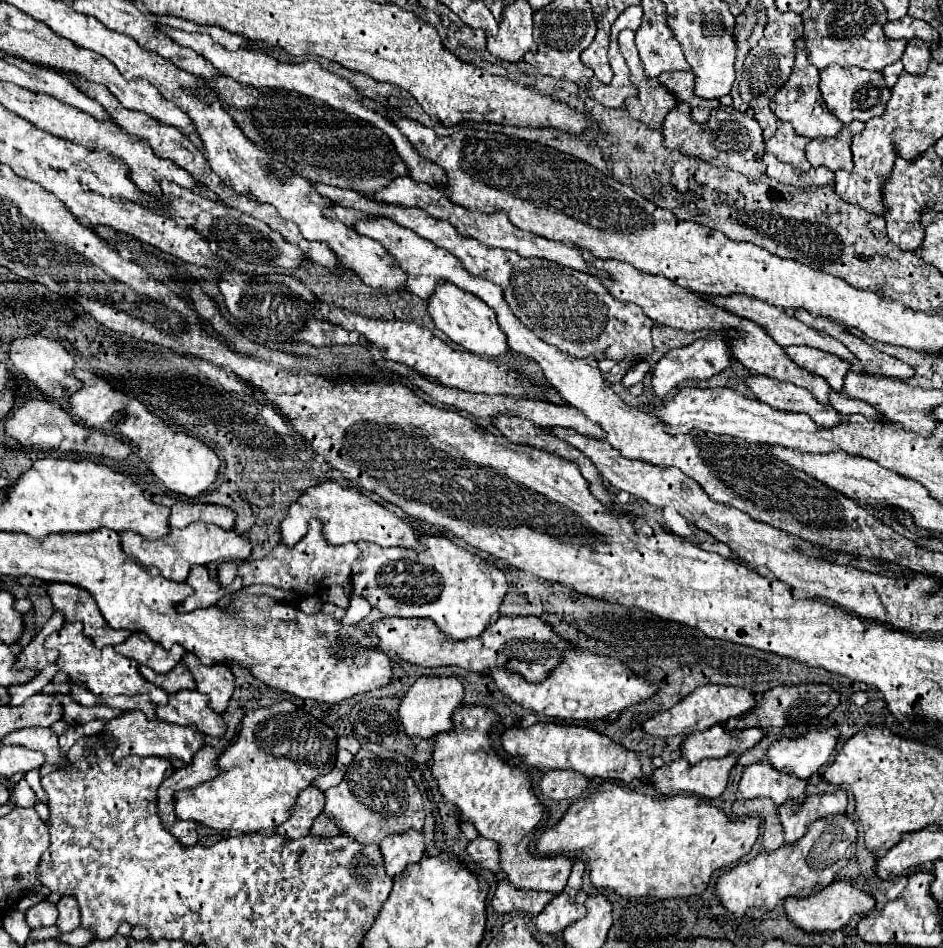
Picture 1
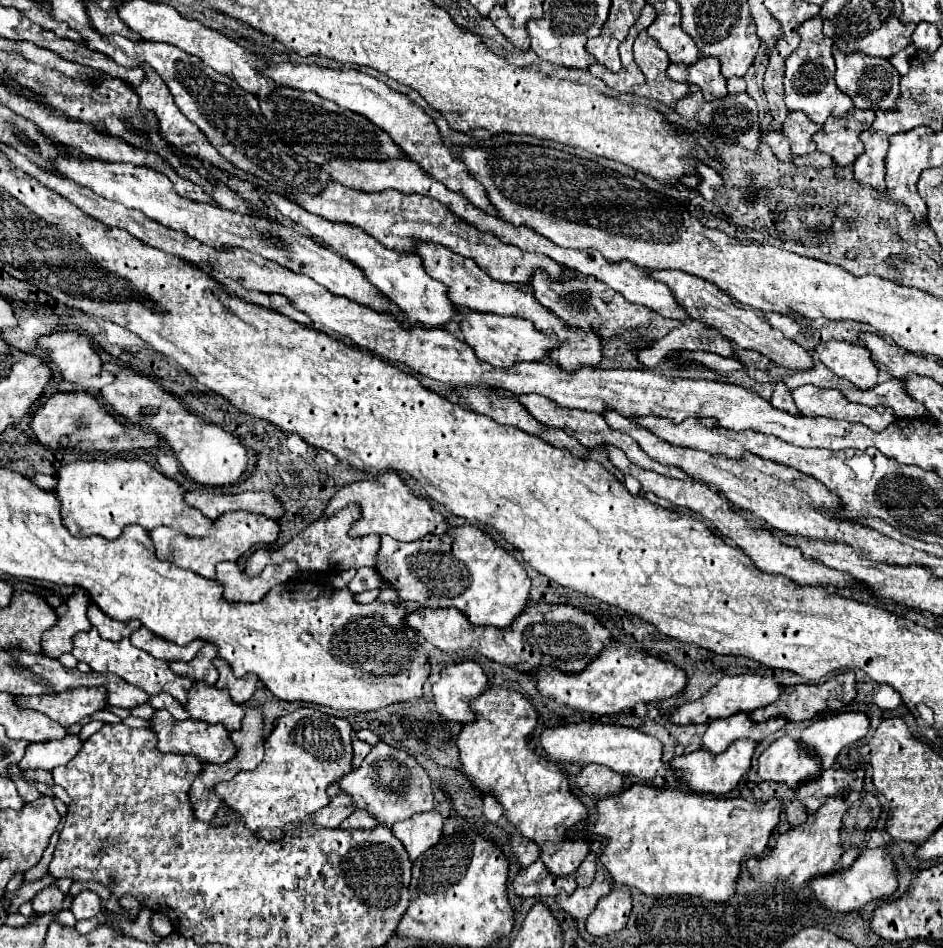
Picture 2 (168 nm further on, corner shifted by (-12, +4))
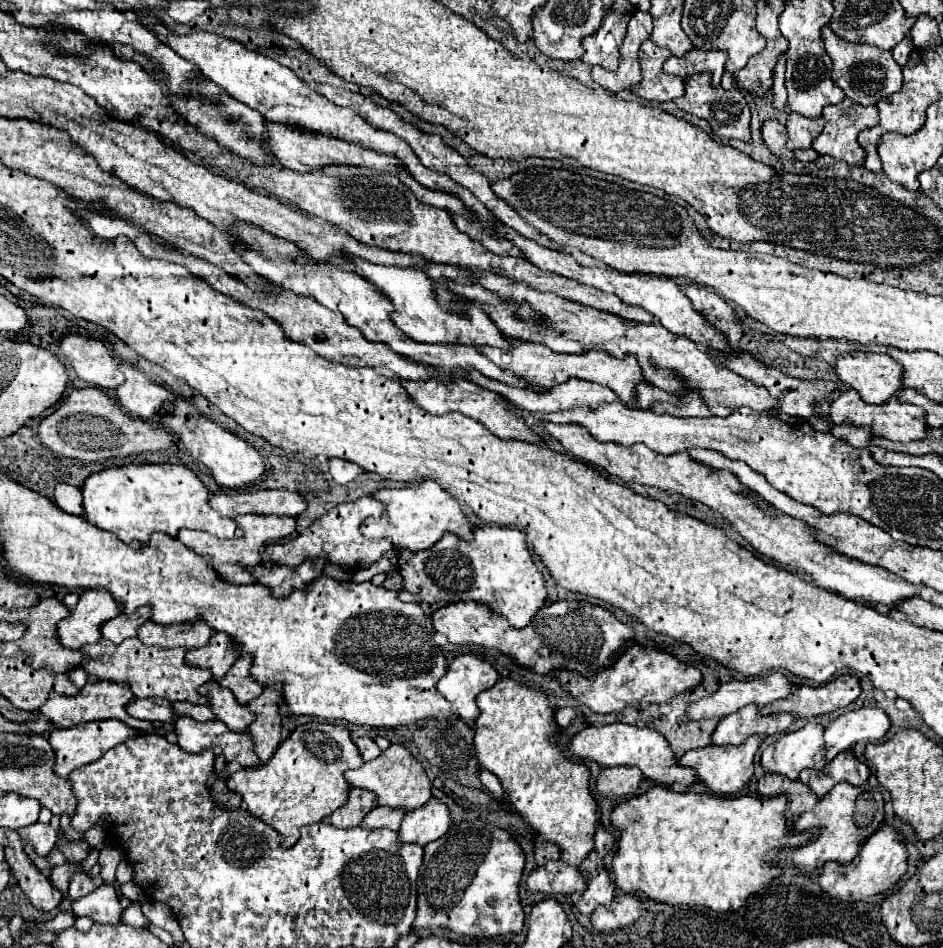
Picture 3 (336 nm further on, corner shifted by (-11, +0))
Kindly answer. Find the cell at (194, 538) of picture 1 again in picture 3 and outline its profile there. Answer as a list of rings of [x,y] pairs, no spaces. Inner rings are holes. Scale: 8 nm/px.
[[[244,514],[240,518],[240,526],[244,530],[244,536],[242,538],[234,538],[234,540],[220,540],[208,532],[196,532],[196,530],[180,530],[178,538],[180,542],[194,550],[196,554],[208,554],[218,570],[218,574],[226,580],[226,582],[240,582],[240,584],[246,584],[246,582],[256,582],[254,576],[248,572],[248,568],[260,564],[262,560],[262,546],[266,542],[276,542],[280,538],[286,538],[290,536],[294,530],[296,530],[296,518],[292,516],[258,516],[258,514]]]

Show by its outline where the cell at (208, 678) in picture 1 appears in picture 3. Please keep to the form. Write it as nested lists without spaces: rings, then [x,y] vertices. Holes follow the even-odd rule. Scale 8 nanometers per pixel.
[[[242,654],[234,662],[234,666],[226,672],[226,676],[220,680],[220,686],[232,690],[238,702],[242,704],[248,704],[252,698],[258,698],[264,690],[264,686],[260,686],[260,682],[256,682],[250,676],[250,668],[252,668],[252,654]]]

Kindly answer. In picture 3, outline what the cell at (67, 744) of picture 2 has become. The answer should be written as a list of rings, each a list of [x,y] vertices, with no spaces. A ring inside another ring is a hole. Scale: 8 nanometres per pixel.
[[[110,718],[110,720],[98,720],[98,722],[86,722],[86,724],[78,724],[78,726],[70,726],[70,728],[62,728],[62,730],[54,730],[50,734],[50,744],[54,746],[56,752],[56,766],[54,772],[58,776],[68,776],[70,772],[98,760],[106,750],[118,746],[120,742],[126,742],[130,738],[136,738],[140,732],[130,728],[128,724],[124,724],[122,720]]]

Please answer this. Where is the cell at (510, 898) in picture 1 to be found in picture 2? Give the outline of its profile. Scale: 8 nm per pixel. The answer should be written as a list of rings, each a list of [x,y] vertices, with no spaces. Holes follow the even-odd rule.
[[[533,862],[531,866],[523,868],[515,880],[513,880],[513,890],[521,898],[555,898],[559,892],[573,892],[577,888],[575,878],[555,878],[547,874],[543,862]]]

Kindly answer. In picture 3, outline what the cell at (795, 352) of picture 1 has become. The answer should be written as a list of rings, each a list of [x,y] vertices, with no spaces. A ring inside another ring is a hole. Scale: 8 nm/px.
[[[856,352],[840,356],[836,372],[838,378],[854,388],[868,404],[884,404],[904,388],[904,370],[888,354]]]

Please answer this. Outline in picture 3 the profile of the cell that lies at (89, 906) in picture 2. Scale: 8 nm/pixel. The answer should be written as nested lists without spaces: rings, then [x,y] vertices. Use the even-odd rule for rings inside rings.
[[[102,884],[98,890],[90,892],[72,902],[72,912],[76,916],[88,916],[100,924],[118,924],[122,920],[122,904],[116,898],[112,884]]]

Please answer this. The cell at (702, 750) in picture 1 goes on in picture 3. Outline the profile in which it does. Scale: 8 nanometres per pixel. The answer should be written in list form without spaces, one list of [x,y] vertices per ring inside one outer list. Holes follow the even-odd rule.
[[[744,706],[740,712],[734,712],[720,720],[720,724],[714,730],[712,744],[744,744],[748,736],[760,734],[760,736],[772,736],[778,732],[784,732],[794,722],[792,714],[780,712],[770,716],[760,716],[758,706]]]

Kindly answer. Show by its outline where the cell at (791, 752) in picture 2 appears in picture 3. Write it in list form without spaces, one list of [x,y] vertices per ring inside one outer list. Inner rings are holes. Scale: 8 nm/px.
[[[806,724],[796,732],[780,736],[762,754],[764,770],[798,778],[804,768],[822,768],[826,764],[822,734],[822,724]]]

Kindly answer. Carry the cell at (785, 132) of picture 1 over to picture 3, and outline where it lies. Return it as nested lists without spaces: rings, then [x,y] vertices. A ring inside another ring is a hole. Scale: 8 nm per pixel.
[[[790,112],[788,114],[788,122],[786,122],[786,130],[788,130],[788,142],[786,146],[790,150],[796,148],[810,148],[814,138],[818,138],[818,134],[822,132],[824,122],[822,118],[806,118],[800,114]]]

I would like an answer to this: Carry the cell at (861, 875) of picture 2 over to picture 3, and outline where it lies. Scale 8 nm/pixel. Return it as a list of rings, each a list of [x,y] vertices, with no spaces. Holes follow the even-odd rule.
[[[882,826],[876,830],[878,834],[872,834],[857,857],[848,864],[827,862],[820,874],[820,886],[824,892],[828,892],[836,900],[866,900],[870,896],[876,896],[880,892],[886,892],[892,888],[904,874],[906,874],[906,846],[900,842],[900,834],[890,828]]]

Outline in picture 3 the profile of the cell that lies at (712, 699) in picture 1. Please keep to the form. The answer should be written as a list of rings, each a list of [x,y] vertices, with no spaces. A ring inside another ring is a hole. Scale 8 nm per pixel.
[[[770,672],[770,674],[764,674],[764,676],[758,676],[754,680],[746,680],[746,682],[726,682],[722,684],[712,696],[708,698],[702,698],[698,702],[692,702],[688,706],[688,718],[692,720],[706,720],[706,718],[724,718],[732,712],[738,712],[742,706],[746,704],[756,704],[756,706],[766,706],[774,700],[780,700],[780,698],[786,698],[790,692],[792,692],[792,682],[782,674],[782,672]]]

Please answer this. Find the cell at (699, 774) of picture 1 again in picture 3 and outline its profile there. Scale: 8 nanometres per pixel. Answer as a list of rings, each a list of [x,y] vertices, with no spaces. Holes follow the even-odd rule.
[[[750,736],[744,744],[740,746],[706,746],[706,748],[698,748],[698,750],[690,750],[686,752],[678,762],[682,766],[694,768],[698,772],[698,778],[716,794],[732,794],[736,790],[740,790],[754,774],[754,754],[760,746],[760,736]]]

